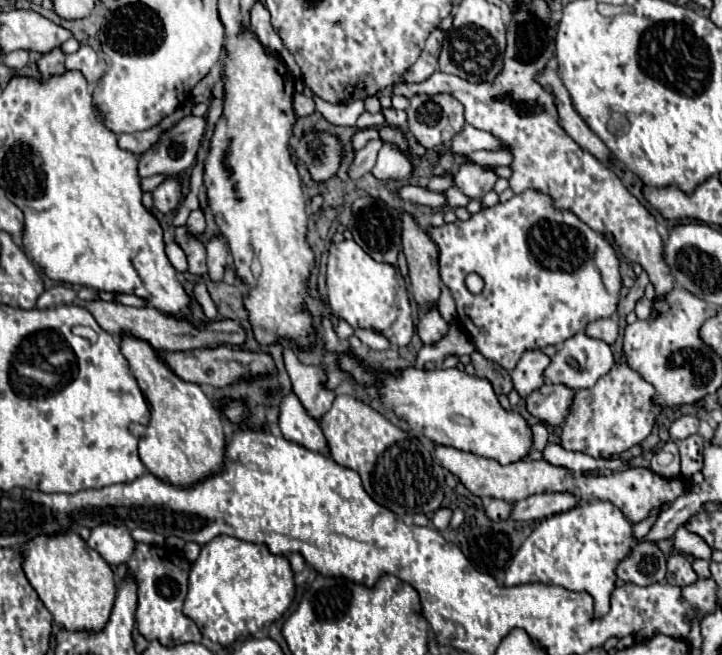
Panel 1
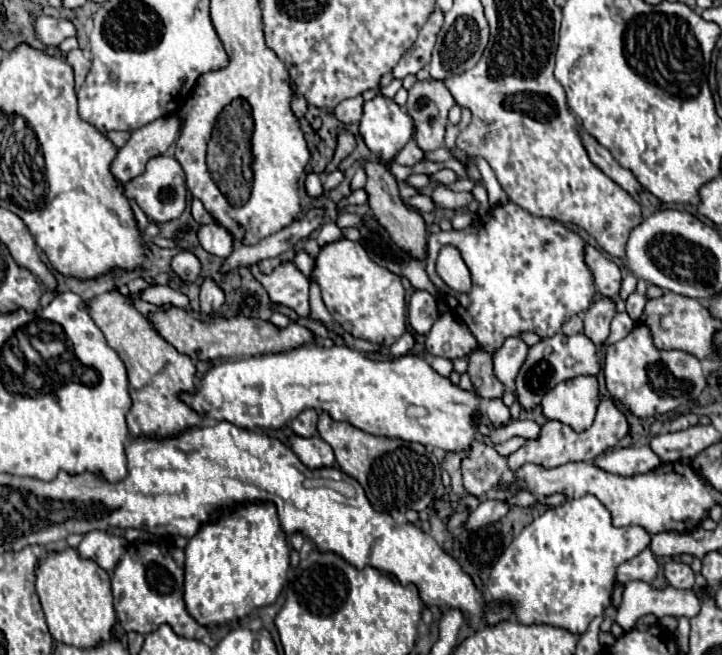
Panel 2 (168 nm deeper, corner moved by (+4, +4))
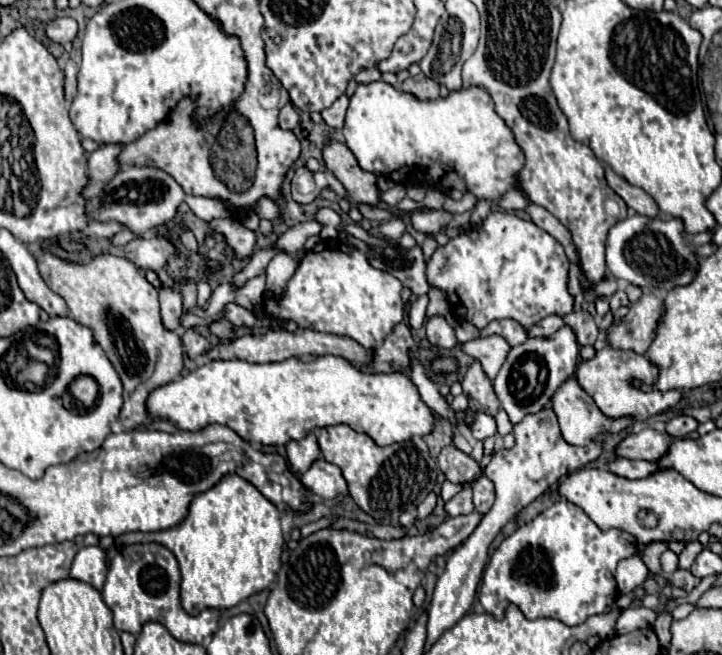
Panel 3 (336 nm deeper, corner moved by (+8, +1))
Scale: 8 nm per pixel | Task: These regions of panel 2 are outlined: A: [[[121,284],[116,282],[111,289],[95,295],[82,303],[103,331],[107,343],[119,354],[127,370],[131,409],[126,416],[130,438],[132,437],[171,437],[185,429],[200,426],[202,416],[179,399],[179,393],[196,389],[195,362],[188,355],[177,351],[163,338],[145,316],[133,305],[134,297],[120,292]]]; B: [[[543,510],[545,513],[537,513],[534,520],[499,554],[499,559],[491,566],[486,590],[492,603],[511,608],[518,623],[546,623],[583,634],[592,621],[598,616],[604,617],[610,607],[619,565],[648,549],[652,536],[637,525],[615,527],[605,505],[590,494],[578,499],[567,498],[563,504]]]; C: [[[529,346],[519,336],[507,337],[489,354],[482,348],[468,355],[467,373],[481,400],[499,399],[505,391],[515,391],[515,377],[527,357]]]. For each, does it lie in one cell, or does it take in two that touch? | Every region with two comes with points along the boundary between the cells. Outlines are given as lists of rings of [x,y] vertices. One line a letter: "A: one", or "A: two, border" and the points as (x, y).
A: one
B: one
C: two, border (491, 354), (491, 368), (496, 378), (506, 390)

